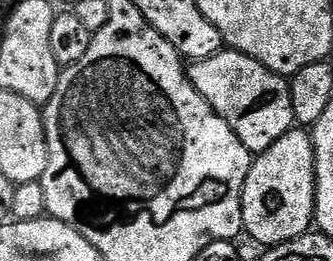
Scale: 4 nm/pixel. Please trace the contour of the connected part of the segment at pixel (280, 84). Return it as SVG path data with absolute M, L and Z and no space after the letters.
M223 50L212 58L193 61L188 68L192 86L232 126L252 154L268 150L272 142L284 138L295 127L290 86L285 76L277 76L260 62L233 50Z

